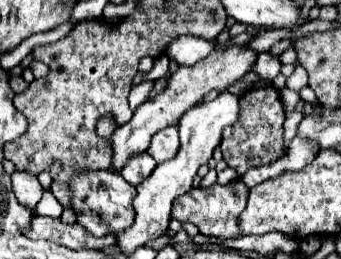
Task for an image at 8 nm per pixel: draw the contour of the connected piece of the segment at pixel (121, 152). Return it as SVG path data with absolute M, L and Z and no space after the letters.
M231 46L227 50L219 50L219 52L211 52L207 58L203 58L201 62L193 64L193 66L179 66L175 74L169 76L167 86L161 94L157 94L155 98L145 100L133 114L133 118L119 126L113 136L111 136L111 146L113 146L113 162L109 166L109 170L113 172L121 172L125 168L125 164L137 156L147 152L149 142L153 138L153 134L157 130L163 130L167 126L175 126L179 124L181 116L191 110L193 106L197 106L203 96L207 96L211 90L225 90L229 84L233 84L235 80L239 80L241 76L245 76L249 72L249 68L253 66L257 54L245 46Z

